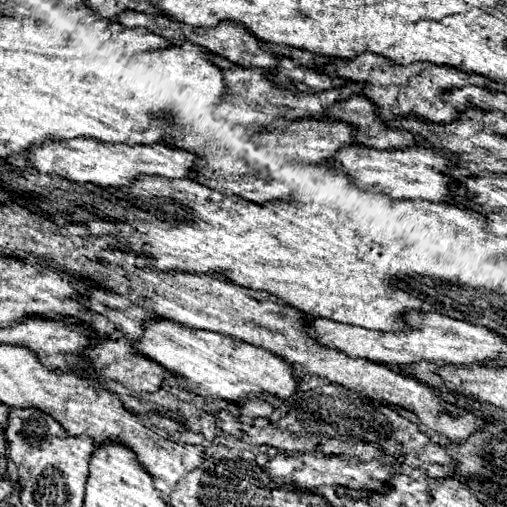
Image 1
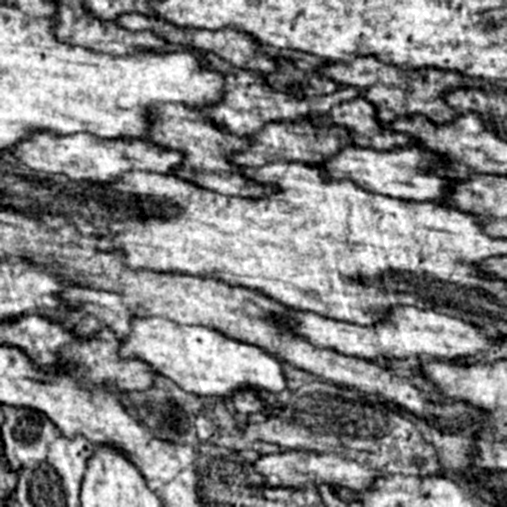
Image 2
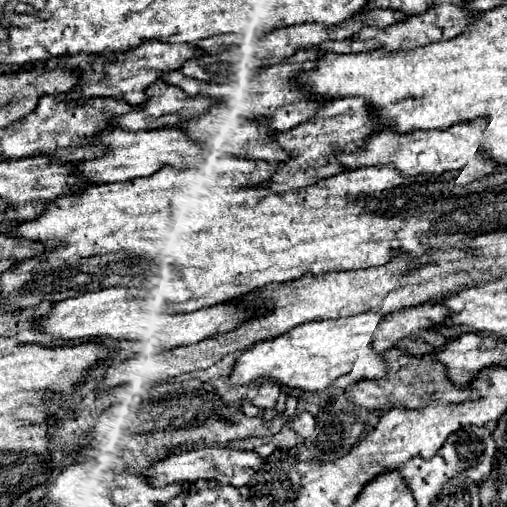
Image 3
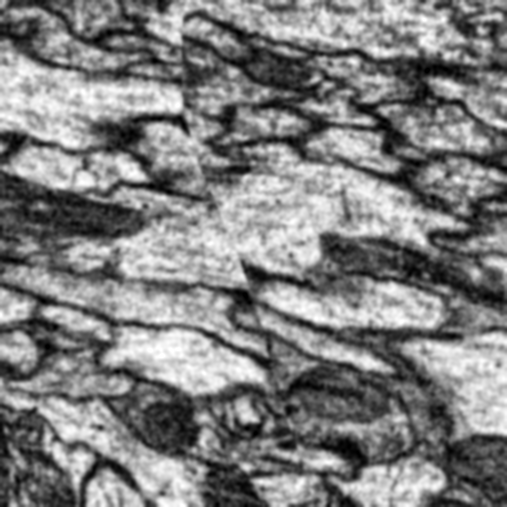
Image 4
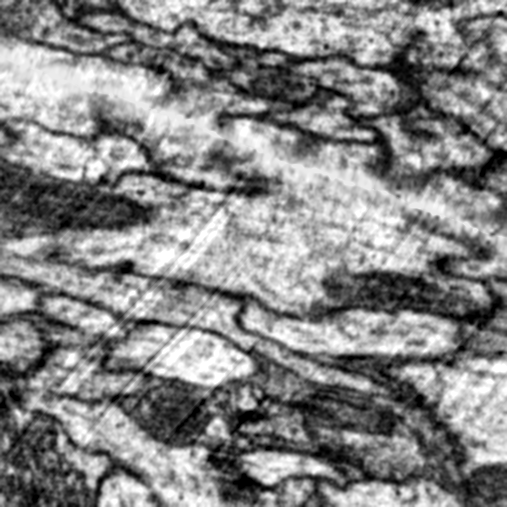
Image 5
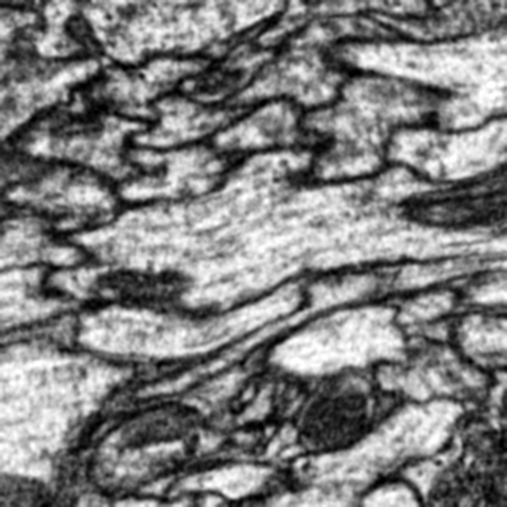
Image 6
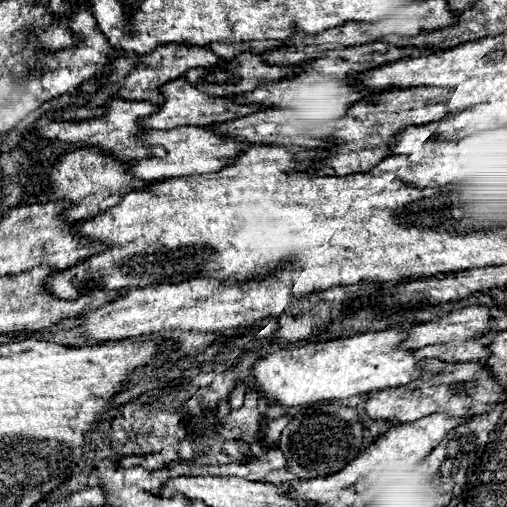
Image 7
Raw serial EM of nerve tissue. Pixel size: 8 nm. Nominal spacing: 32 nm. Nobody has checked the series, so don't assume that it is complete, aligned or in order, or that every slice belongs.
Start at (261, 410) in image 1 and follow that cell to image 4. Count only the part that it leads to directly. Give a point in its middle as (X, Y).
(248, 418)

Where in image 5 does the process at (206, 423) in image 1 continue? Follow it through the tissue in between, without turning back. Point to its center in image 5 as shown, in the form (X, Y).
(217, 428)

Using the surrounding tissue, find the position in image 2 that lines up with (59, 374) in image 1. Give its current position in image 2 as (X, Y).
(54, 371)

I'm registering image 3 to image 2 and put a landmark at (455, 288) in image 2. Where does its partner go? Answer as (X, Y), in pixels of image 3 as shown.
(60, 271)

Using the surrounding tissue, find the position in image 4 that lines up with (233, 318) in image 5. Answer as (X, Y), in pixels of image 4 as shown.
(220, 312)

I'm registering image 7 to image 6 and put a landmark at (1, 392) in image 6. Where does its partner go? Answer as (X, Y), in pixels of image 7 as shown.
(5, 377)

